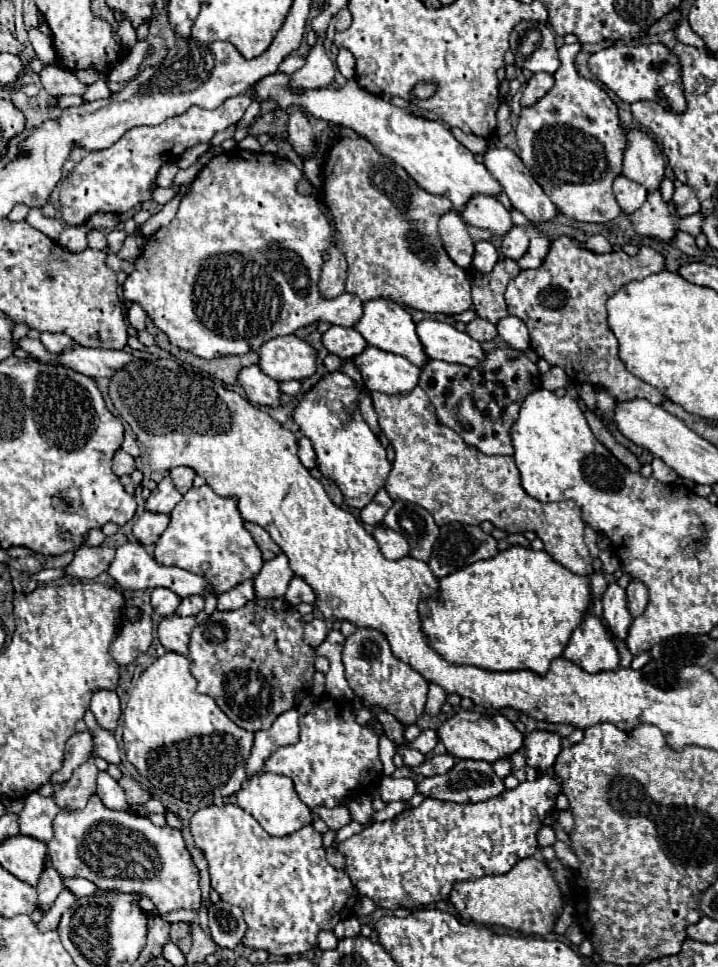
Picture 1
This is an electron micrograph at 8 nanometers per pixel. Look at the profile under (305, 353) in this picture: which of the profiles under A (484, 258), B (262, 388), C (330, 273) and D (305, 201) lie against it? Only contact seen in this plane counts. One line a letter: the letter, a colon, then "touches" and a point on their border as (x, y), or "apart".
A: apart
B: touches (266, 374)
C: apart
D: touches (273, 338)

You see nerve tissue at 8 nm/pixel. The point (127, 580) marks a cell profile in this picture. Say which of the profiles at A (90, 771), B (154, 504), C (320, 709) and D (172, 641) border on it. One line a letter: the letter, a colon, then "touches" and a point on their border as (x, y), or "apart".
A: apart
B: apart
C: apart
D: apart

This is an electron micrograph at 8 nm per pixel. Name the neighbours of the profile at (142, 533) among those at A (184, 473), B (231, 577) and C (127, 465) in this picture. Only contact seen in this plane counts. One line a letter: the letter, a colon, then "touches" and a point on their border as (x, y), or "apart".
A: apart
B: touches (164, 529)
C: apart

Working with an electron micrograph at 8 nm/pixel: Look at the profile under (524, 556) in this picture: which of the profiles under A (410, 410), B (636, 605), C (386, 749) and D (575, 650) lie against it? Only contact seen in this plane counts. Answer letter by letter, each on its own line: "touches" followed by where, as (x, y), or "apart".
A: touches (564, 566)
B: apart
C: apart
D: touches (572, 632)

